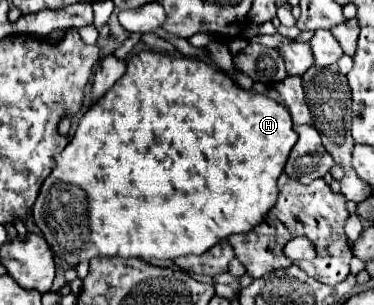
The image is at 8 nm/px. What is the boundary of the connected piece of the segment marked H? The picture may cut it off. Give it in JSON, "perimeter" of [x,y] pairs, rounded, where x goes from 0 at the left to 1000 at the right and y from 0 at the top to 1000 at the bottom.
{"perimeter":[[[374,167],[342,200],[342,226],[332,252],[316,259],[305,285],[225,370],[176,489],[155,502],[155,515],[144,515],[150,548],[107,613],[107,633],[86,679],[86,718],[96,744],[112,757],[128,810],[176,875],[203,875],[214,856],[241,856],[251,843],[332,843],[332,849],[374,843],[385,856],[396,849],[460,856],[481,836],[508,836],[508,830],[540,836],[561,810],[572,810],[583,790],[626,764],[663,764],[668,751],[679,751],[679,738],[701,731],[717,692],[738,672],[738,652],[743,652],[738,593],[749,567],[759,561],[765,515],[775,508],[775,489],[786,482],[791,456],[797,456],[797,436],[781,423],[775,370],[738,325],[722,325],[695,305],[668,305],[636,285],[610,246],[578,233],[567,213],[545,200],[503,193],[481,180],[471,187],[471,180],[439,180],[412,167]]]}

